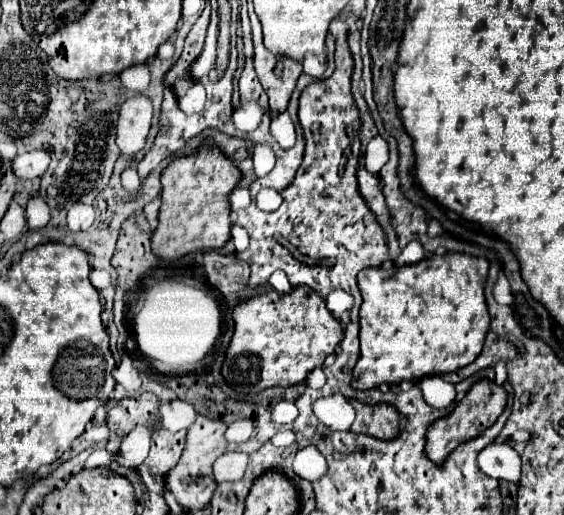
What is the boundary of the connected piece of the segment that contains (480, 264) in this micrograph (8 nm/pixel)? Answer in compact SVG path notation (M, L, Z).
M446 253L446 255L432 255L428 259L422 259L416 265L404 265L404 267L392 267L390 271L384 271L382 267L372 267L372 269L362 269L358 273L358 289L362 293L362 305L360 305L360 359L354 365L352 371L352 387L354 389L376 389L380 385L398 385L402 381L420 381L422 377L428 375L442 375L442 373L450 373L450 371L458 371L466 365L470 365L470 361L474 361L474 357L478 357L478 353L482 351L488 327L490 327L490 315L488 315L488 307L484 301L484 283L488 277L488 261L486 259L478 259L472 255L464 255L464 253Z

